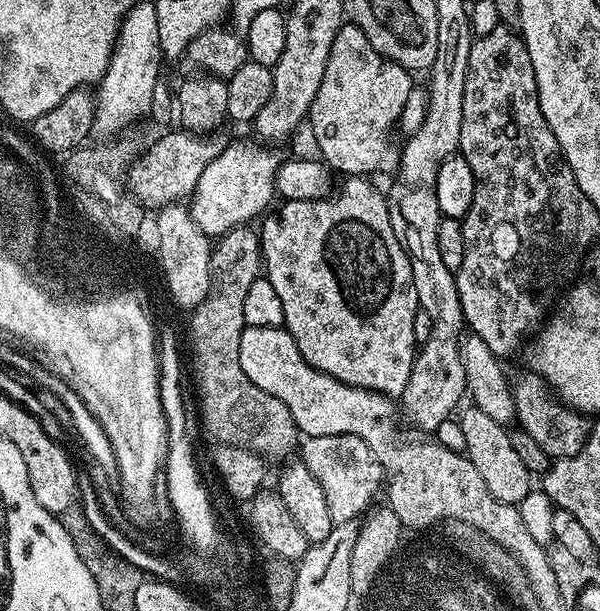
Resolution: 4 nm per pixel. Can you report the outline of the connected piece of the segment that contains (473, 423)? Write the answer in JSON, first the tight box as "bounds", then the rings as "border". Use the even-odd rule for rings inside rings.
{"bounds":[459,406,534,505],"border":[[[475,406],[465,407],[459,413],[460,436],[464,439],[463,451],[468,460],[482,474],[482,482],[486,482],[486,490],[494,494],[494,498],[503,504],[518,505],[526,498],[529,491],[534,488],[534,476],[528,472],[525,463],[518,458],[509,436],[509,429],[503,424],[494,422],[490,414],[482,414]]]}

